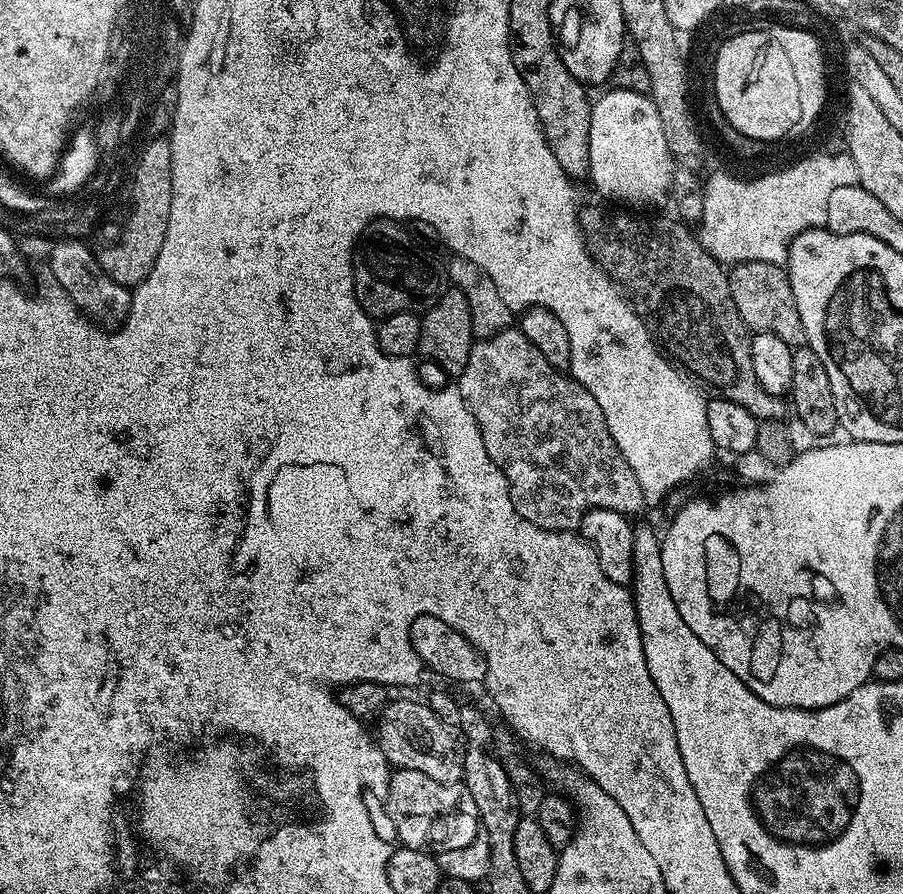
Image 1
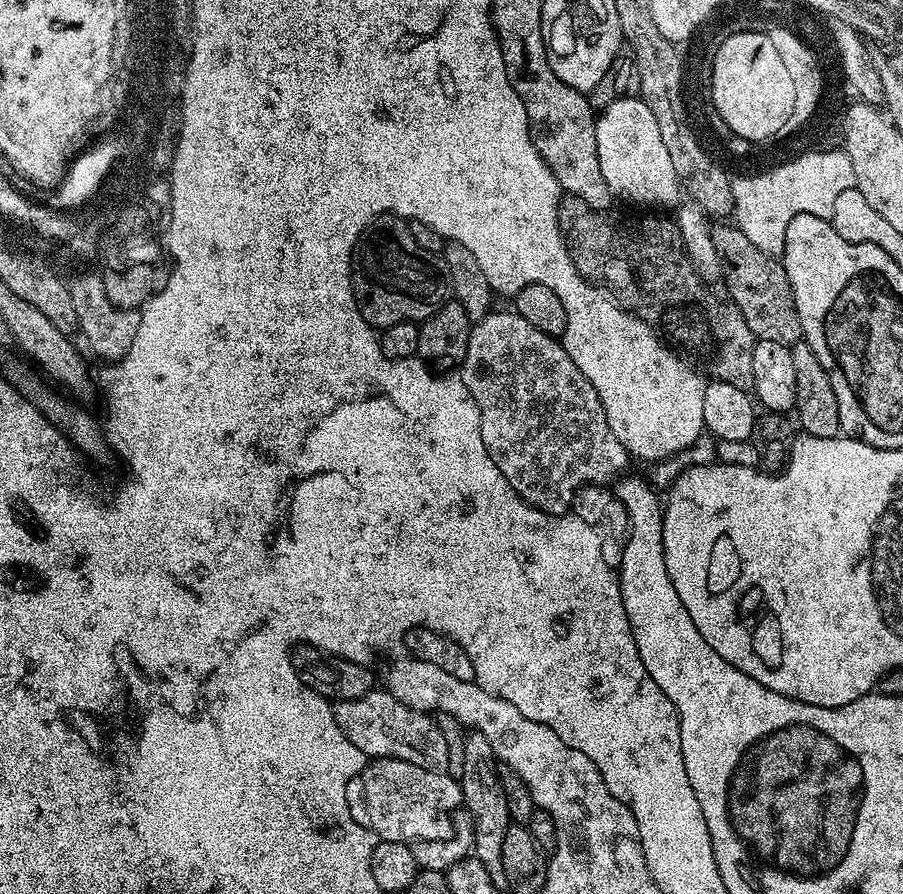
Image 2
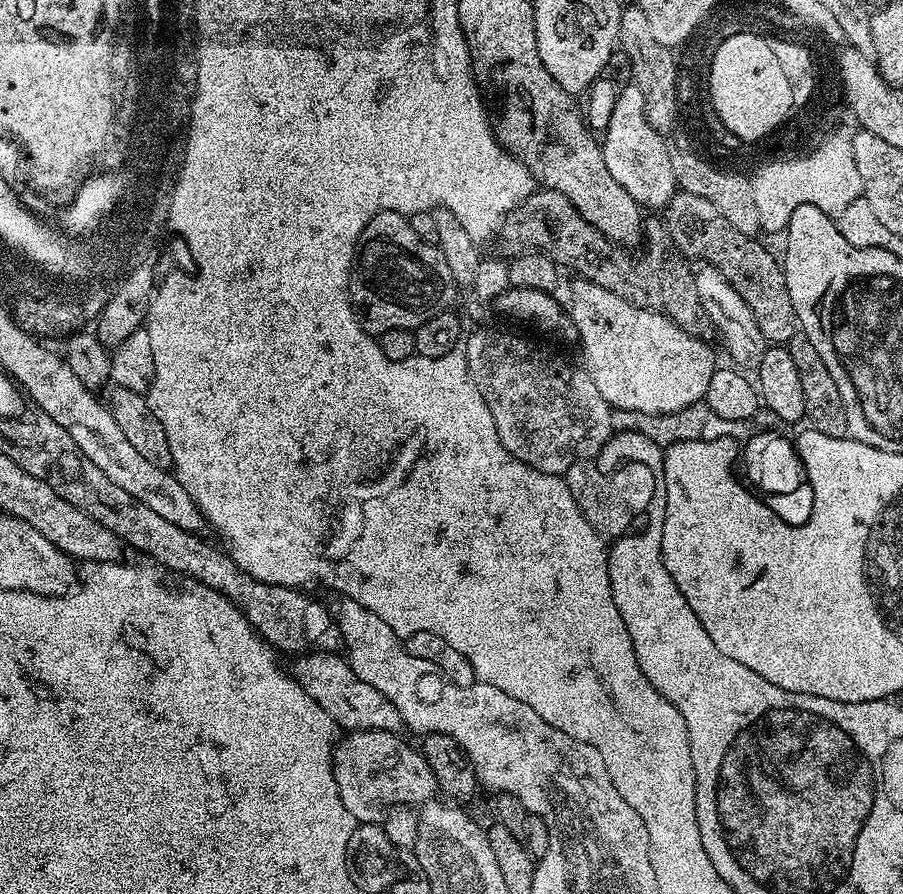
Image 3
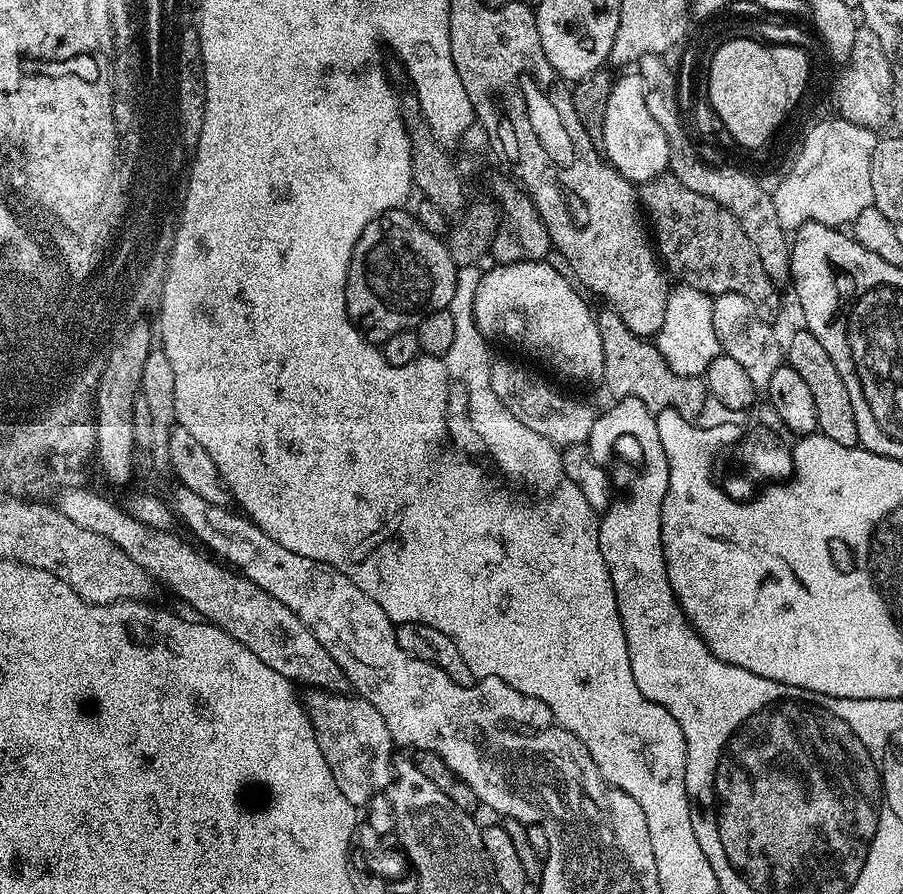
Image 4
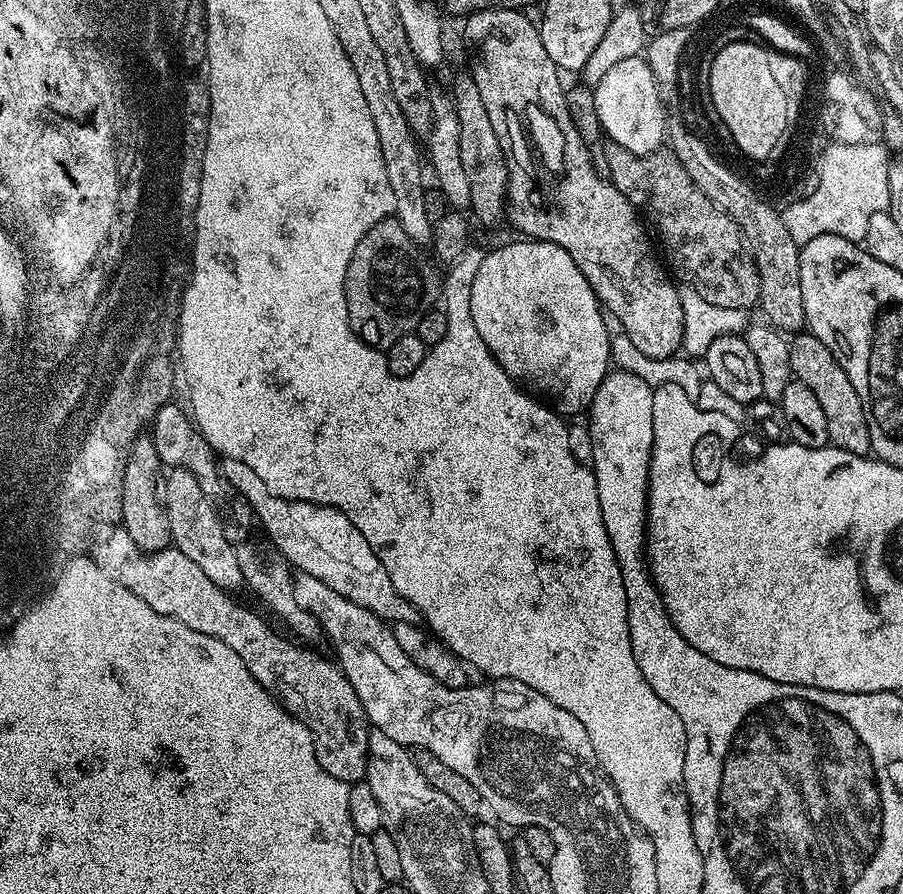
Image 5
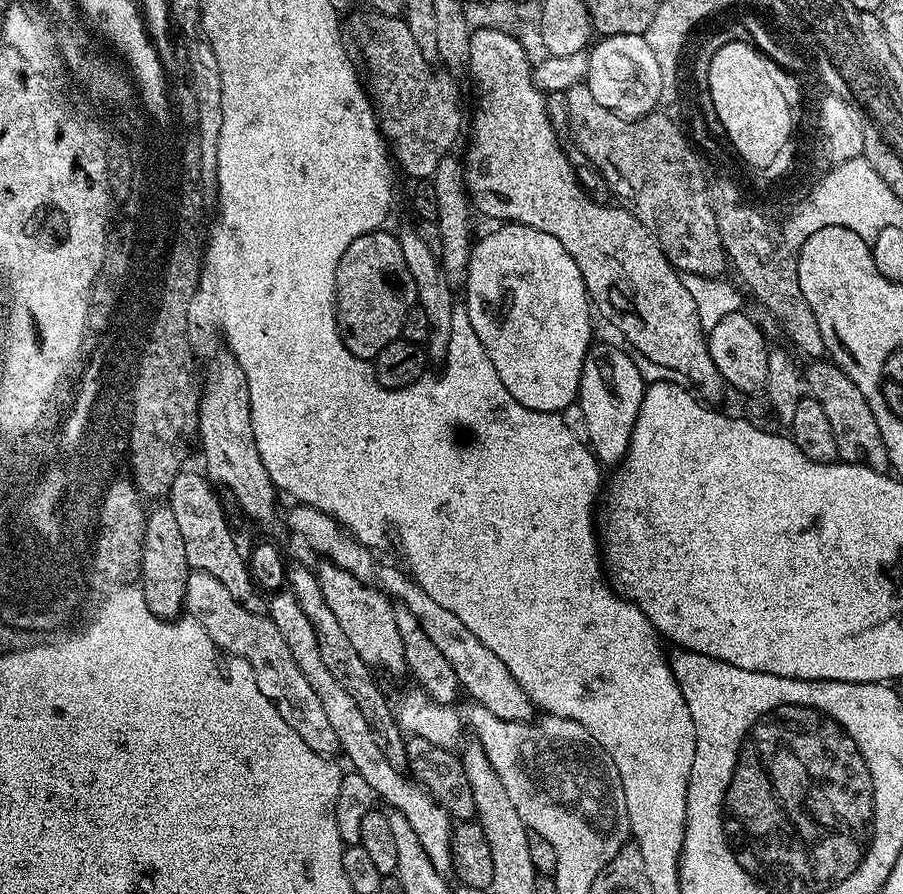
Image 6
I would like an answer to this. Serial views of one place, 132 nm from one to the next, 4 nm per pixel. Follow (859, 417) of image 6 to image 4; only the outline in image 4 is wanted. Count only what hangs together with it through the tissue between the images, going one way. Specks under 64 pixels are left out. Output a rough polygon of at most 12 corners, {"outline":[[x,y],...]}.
{"outline":[[814,334],[786,340],[786,362],[814,398],[819,435],[859,445],[846,382]]}

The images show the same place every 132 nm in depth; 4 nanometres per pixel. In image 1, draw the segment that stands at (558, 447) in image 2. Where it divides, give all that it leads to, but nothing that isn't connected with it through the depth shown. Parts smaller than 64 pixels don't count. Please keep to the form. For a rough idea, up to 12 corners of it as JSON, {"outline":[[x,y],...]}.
{"outline":[[507,328],[458,391],[547,532],[646,505],[594,394]]}

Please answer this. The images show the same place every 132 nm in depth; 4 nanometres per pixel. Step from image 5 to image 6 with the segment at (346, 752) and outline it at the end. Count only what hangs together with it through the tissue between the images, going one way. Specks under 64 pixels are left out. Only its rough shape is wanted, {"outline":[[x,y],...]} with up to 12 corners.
{"outline":[[188,574],[184,607],[314,754],[338,737],[267,615],[214,574]]}

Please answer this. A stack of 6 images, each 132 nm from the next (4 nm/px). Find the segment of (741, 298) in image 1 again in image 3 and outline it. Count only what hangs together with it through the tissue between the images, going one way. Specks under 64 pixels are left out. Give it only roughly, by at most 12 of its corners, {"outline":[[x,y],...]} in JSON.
{"outline":[[683,190],[662,219],[685,260],[716,267],[769,345],[798,321],[781,261]]}

